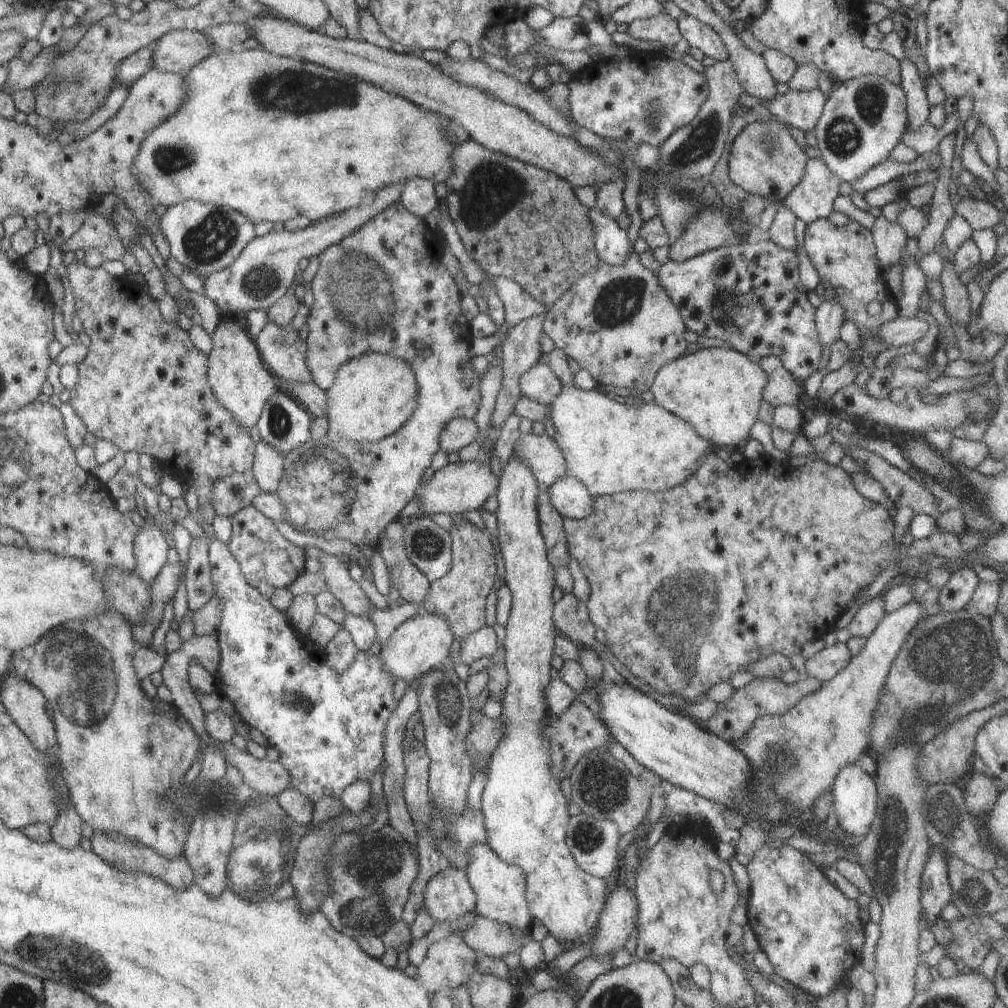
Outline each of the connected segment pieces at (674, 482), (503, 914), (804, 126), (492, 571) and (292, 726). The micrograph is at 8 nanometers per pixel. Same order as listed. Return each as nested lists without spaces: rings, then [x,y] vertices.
[[[563,386],[561,393],[554,398],[550,404],[551,416],[550,420],[553,422],[553,426],[556,431],[556,444],[559,446],[563,457],[565,458],[565,463],[567,466],[567,476],[577,478],[582,484],[588,489],[588,492],[595,497],[598,495],[613,495],[625,492],[636,492],[636,491],[646,491],[657,493],[660,491],[670,490],[674,487],[680,487],[698,470],[701,465],[700,461],[710,455],[711,452],[716,454],[717,448],[708,439],[702,438],[696,430],[693,429],[692,425],[684,422],[682,419],[678,420],[678,416],[662,408],[656,401],[643,403],[641,406],[637,405],[623,405],[617,401],[611,400],[606,397],[606,395],[601,394],[597,391],[585,391],[584,389],[579,389],[577,387]]]
[[[475,844],[469,848],[471,859],[465,868],[471,887],[477,896],[474,912],[481,917],[498,921],[515,929],[518,935],[524,932],[530,934],[536,922],[529,911],[528,901],[525,897],[525,872],[516,865],[509,865],[486,844]]]
[[[782,88],[777,96],[769,101],[756,98],[743,91],[739,96],[738,108],[744,104],[752,110],[754,106],[761,104],[766,107],[772,117],[806,133],[818,124],[826,98],[827,96],[820,89],[795,91],[790,88]]]
[[[456,519],[449,529],[452,566],[450,572],[431,583],[428,598],[422,603],[423,612],[441,614],[451,626],[455,640],[461,645],[470,634],[486,626],[484,605],[496,580],[495,551],[488,529],[480,529],[470,521]]]
[[[212,537],[209,542],[209,565],[211,566],[213,587],[215,588],[214,595],[219,598],[223,610],[220,626],[216,631],[217,641],[220,645],[220,667],[214,675],[216,677],[218,692],[224,697],[229,698],[232,704],[234,704],[237,714],[244,722],[260,731],[266,737],[269,744],[278,751],[280,757],[277,761],[289,772],[290,788],[306,795],[306,798],[309,798],[314,804],[325,796],[340,800],[344,788],[350,786],[356,780],[370,782],[376,771],[379,770],[380,763],[384,760],[383,738],[386,721],[394,712],[398,702],[397,698],[394,697],[394,683],[396,680],[383,665],[380,654],[373,655],[367,654],[364,651],[358,651],[354,662],[352,662],[348,669],[342,672],[332,670],[327,665],[322,650],[318,649],[308,636],[303,636],[294,630],[281,611],[274,608],[270,604],[270,601],[263,594],[260,594],[259,590],[256,590],[246,582],[238,561],[233,557],[227,545],[221,540]]]

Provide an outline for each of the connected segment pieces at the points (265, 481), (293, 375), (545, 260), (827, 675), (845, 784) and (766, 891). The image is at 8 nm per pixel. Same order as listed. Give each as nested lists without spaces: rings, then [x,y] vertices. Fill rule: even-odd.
[[[262,439],[255,444],[253,467],[258,486],[264,493],[276,493],[284,477],[285,455]]]
[[[266,323],[254,339],[266,367],[279,380],[294,384],[315,383],[307,365],[307,344],[293,326]]]
[[[474,140],[459,143],[454,149],[452,160],[453,174],[446,182],[449,190],[444,199],[444,204],[448,208],[447,212],[450,220],[458,231],[469,260],[474,266],[479,267],[482,272],[486,272],[492,277],[514,279],[514,282],[517,282],[534,300],[551,307],[579,278],[599,268],[601,260],[598,258],[597,250],[595,249],[593,224],[588,214],[588,208],[580,204],[568,181],[562,180],[559,176],[547,170],[507,157],[505,154],[488,150]]]
[[[836,643],[825,647],[814,657],[805,661],[805,672],[818,680],[829,681],[841,670],[844,670],[851,661],[851,654],[844,643]]]
[[[859,764],[845,766],[836,775],[833,787],[833,812],[838,824],[852,839],[861,839],[870,828],[876,814],[877,790],[875,779],[869,776]]]
[[[769,842],[755,852],[747,865],[751,880],[747,902],[747,922],[750,924],[763,950],[774,968],[774,974],[782,976],[794,987],[815,997],[829,995],[837,988],[849,970],[861,962],[864,946],[864,925],[858,918],[858,902],[849,899],[820,867],[791,845],[774,848]]]

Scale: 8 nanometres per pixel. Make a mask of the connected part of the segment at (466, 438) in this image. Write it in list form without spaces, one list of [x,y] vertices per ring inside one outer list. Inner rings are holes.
[[[464,417],[453,418],[440,433],[441,450],[456,453],[464,446],[468,446],[478,434],[478,427],[474,421]]]

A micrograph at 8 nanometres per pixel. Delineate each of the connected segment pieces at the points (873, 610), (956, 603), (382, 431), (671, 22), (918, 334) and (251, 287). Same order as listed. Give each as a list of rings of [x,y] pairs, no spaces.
[[[880,594],[858,608],[852,622],[847,626],[851,636],[868,638],[878,623],[885,617],[885,596]]]
[[[971,567],[953,572],[940,589],[940,608],[951,613],[964,610],[978,585],[979,579]]]
[[[364,353],[338,369],[334,384],[326,391],[330,440],[379,441],[394,434],[410,420],[417,407],[418,385],[411,366],[388,353]]]
[[[665,12],[645,19],[634,19],[628,24],[627,33],[636,40],[661,42],[664,46],[674,47],[682,38],[676,19]]]
[[[896,317],[895,320],[886,321],[879,328],[879,340],[889,348],[906,346],[926,336],[928,323],[921,317]]]
[[[390,185],[374,195],[374,202],[361,202],[359,207],[352,207],[340,214],[319,220],[304,230],[290,232],[270,231],[261,237],[254,237],[229,266],[213,272],[203,279],[203,294],[214,301],[218,310],[227,312],[248,312],[262,309],[267,311],[274,306],[292,286],[295,272],[302,258],[318,256],[329,246],[337,245],[342,239],[350,237],[359,226],[401,200],[402,185]]]

